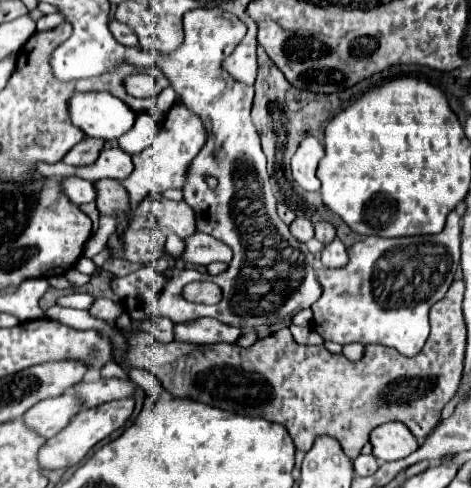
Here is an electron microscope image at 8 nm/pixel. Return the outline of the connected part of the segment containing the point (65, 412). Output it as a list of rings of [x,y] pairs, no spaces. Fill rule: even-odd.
[[[63,394],[57,398],[41,400],[33,408],[29,408],[23,414],[23,422],[27,422],[27,428],[35,430],[43,438],[51,438],[59,434],[71,420],[81,410],[77,400],[71,394]]]

